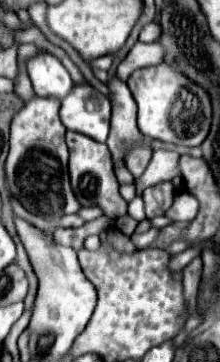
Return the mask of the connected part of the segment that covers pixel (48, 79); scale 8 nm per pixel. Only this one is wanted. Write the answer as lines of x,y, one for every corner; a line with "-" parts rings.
46,51
28,59
26,71
38,97
64,99
64,95
72,91
74,81
70,79
70,73
64,69
64,65
54,55

